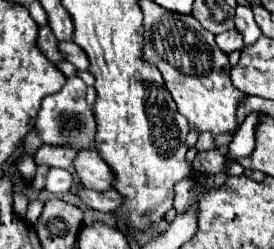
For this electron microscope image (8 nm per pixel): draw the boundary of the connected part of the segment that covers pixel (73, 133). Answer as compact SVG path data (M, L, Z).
M76 75L68 77L66 85L58 93L44 97L42 109L38 113L36 129L40 131L40 137L44 139L44 143L78 145L78 149L94 147L92 139L96 133L96 121L94 121L94 113L92 113L90 105L86 105L86 85L80 77L76 77Z

